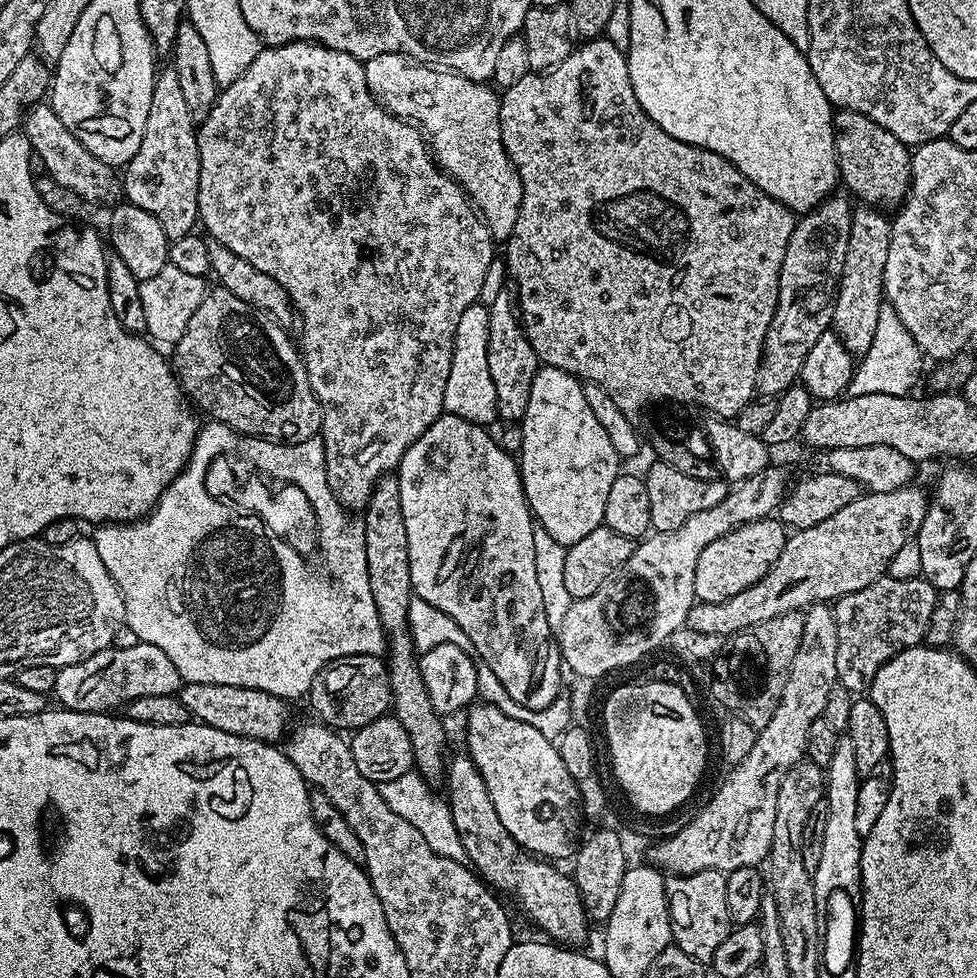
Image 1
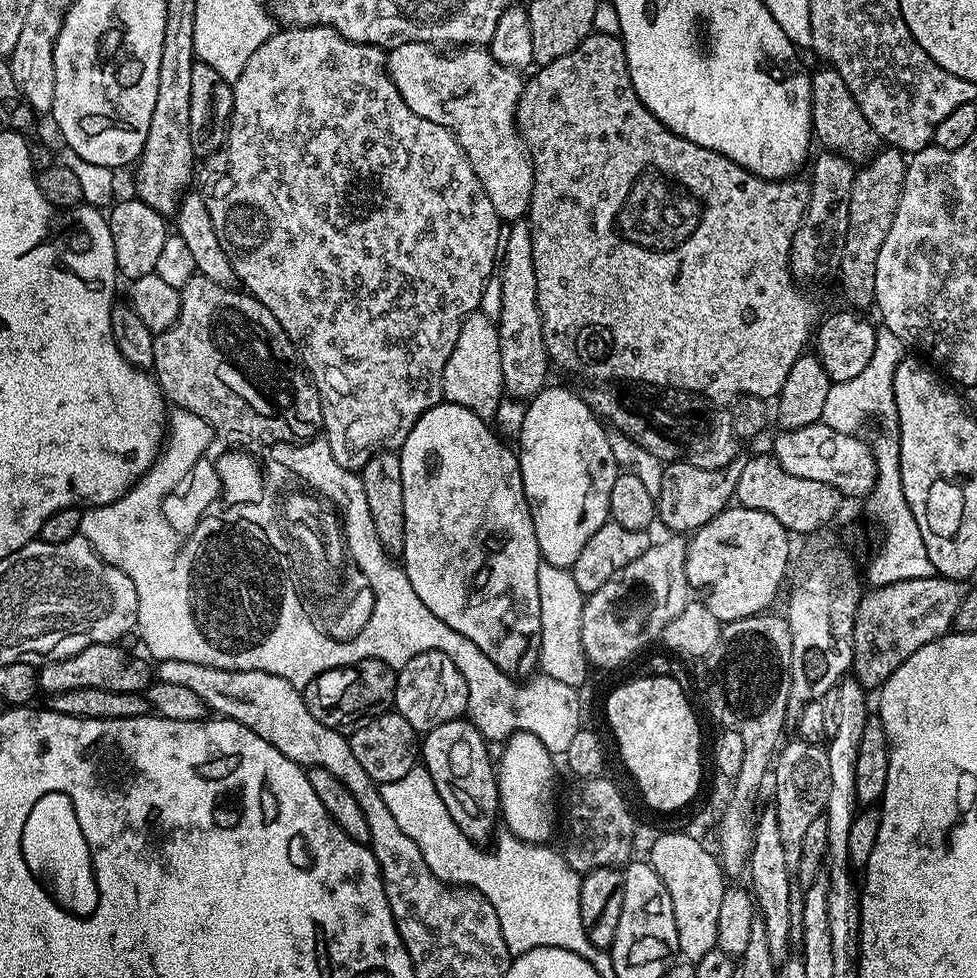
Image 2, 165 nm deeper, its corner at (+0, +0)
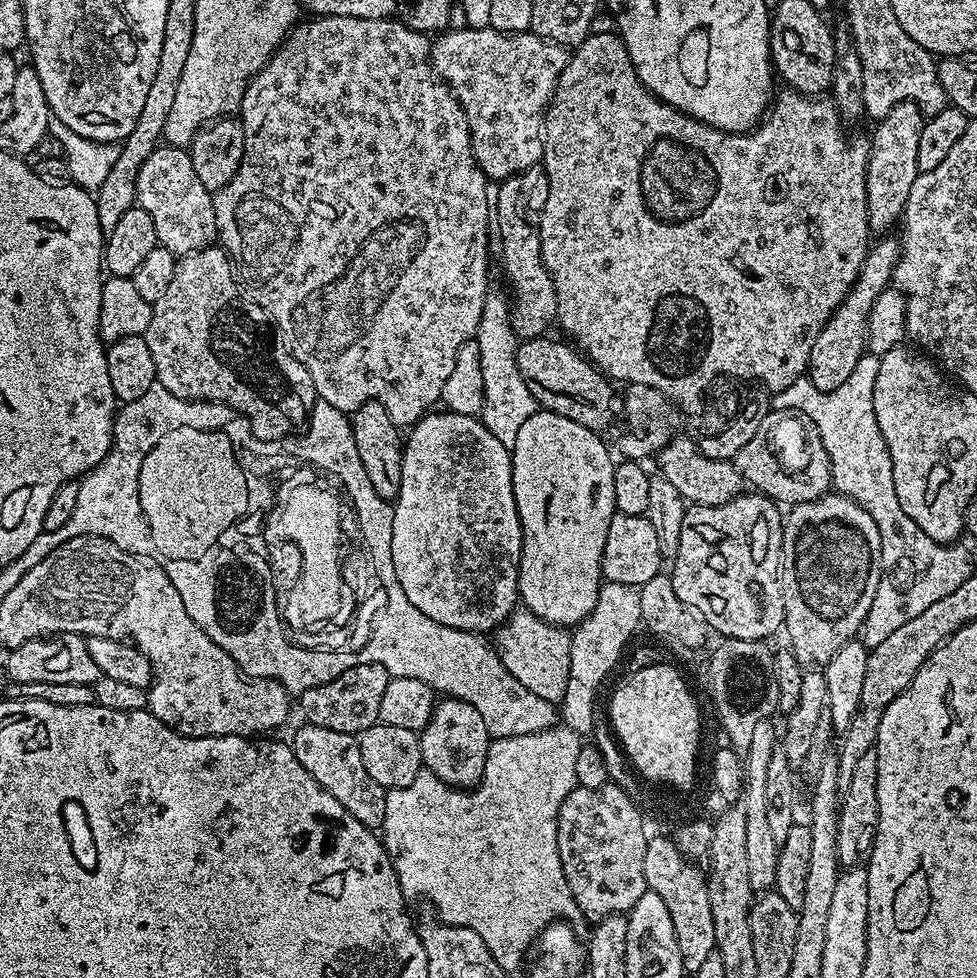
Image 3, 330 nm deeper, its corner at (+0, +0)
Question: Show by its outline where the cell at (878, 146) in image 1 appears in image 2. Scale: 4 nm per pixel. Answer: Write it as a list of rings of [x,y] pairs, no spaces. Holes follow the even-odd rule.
[[[822,66],[811,73],[812,82],[812,130],[815,139],[824,143],[828,150],[845,153],[853,162],[864,162],[877,151],[878,137],[876,132],[866,122],[858,102],[854,102],[854,94],[842,82],[842,74],[838,74],[830,66]]]

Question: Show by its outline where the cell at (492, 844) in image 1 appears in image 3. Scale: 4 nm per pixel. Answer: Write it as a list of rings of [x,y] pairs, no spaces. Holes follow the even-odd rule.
[[[444,698],[437,703],[432,720],[419,733],[423,767],[453,788],[471,790],[484,779],[490,737],[482,714],[470,702]]]

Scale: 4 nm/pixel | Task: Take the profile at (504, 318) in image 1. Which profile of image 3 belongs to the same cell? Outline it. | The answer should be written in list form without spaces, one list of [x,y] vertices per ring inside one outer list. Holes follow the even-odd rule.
[[[540,166],[527,168],[497,188],[500,189],[494,192],[494,216],[500,219],[500,236],[504,239],[503,271],[507,282],[512,283],[512,328],[521,341],[534,340],[547,333],[544,331],[554,324],[556,316],[556,288],[540,252],[540,227],[548,197],[548,173]]]

